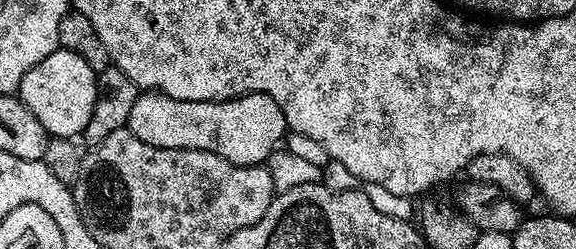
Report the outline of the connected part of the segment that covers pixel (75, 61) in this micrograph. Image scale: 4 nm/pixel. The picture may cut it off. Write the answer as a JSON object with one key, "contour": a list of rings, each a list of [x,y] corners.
{"contour":[[[61,47],[22,75],[18,96],[31,108],[34,119],[42,123],[49,135],[76,139],[83,134],[86,123],[90,123],[96,102],[97,76],[97,70],[92,69],[86,59]]]}

